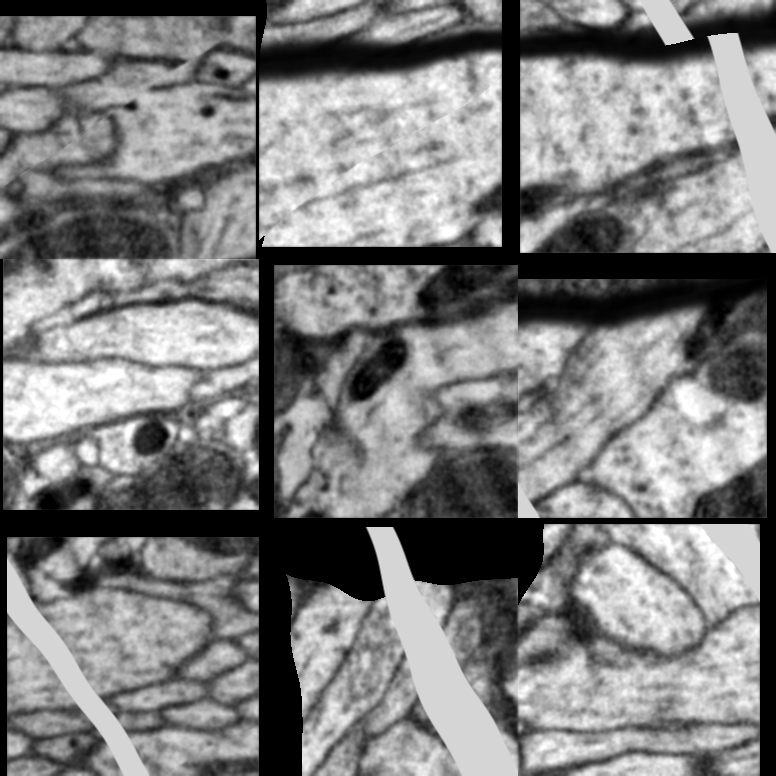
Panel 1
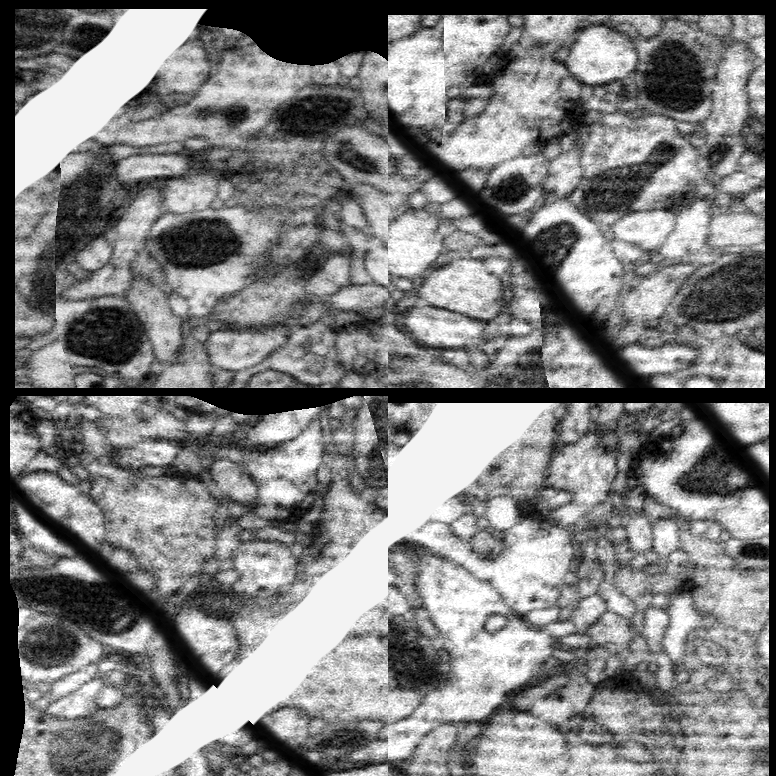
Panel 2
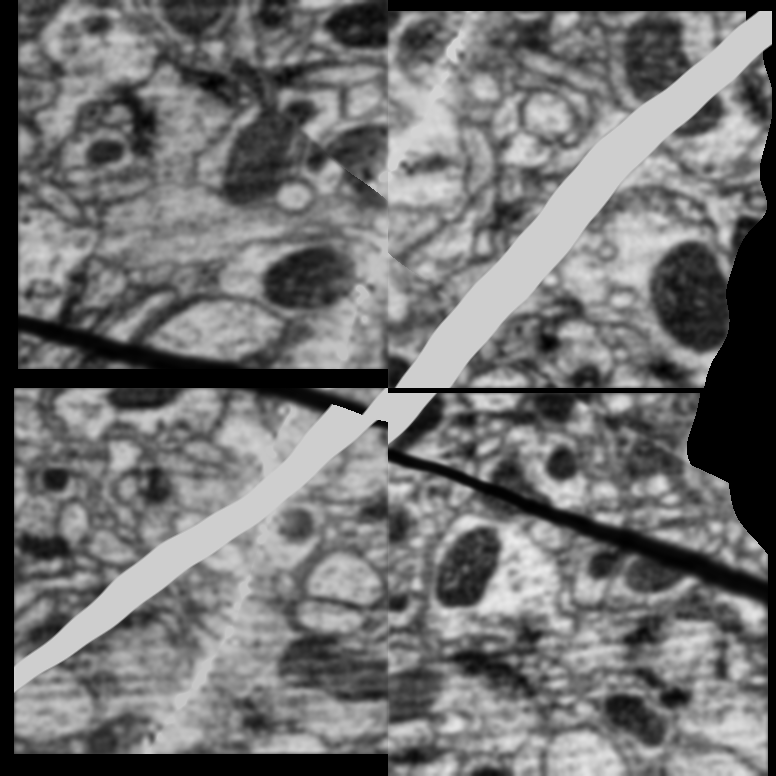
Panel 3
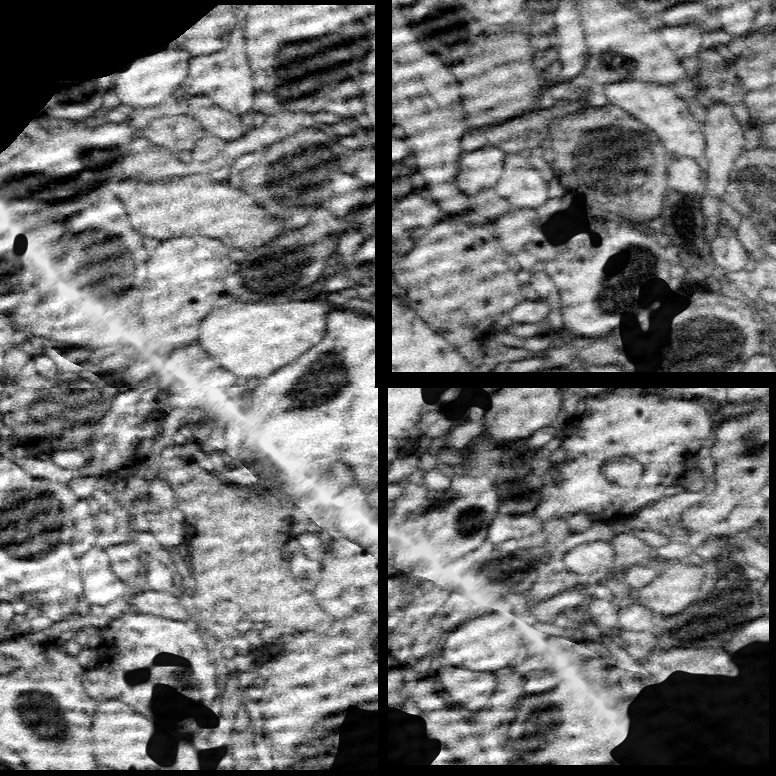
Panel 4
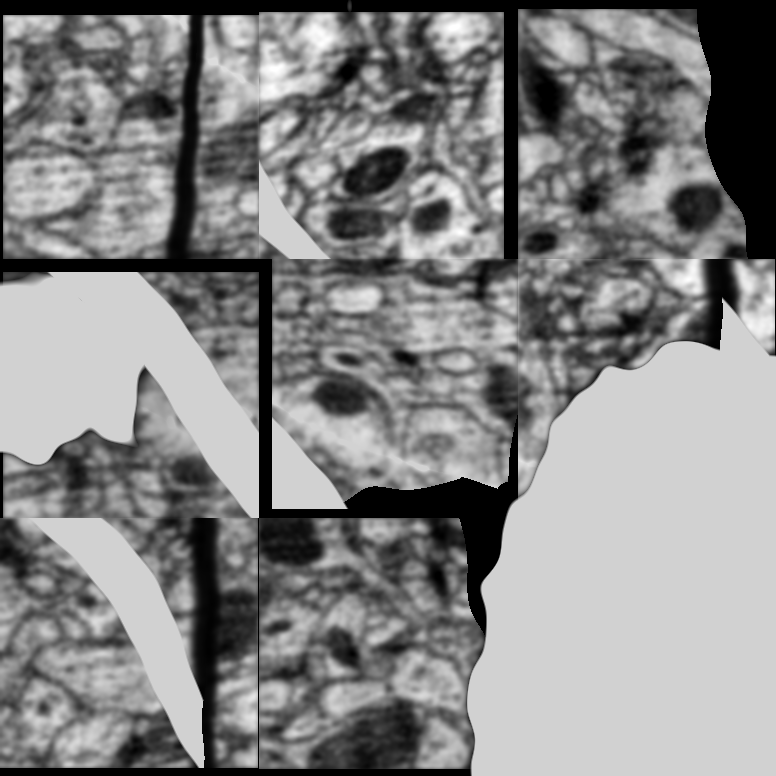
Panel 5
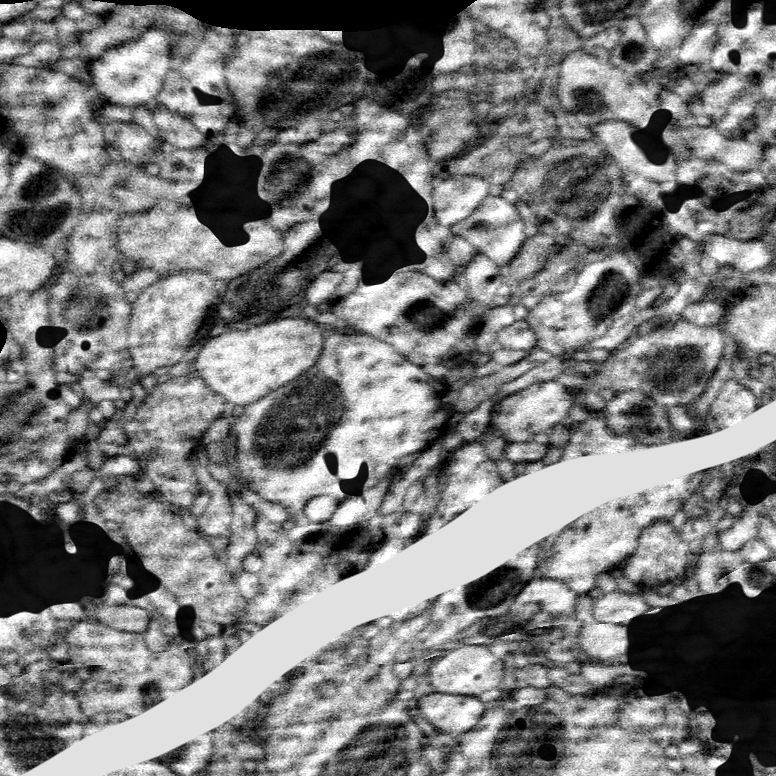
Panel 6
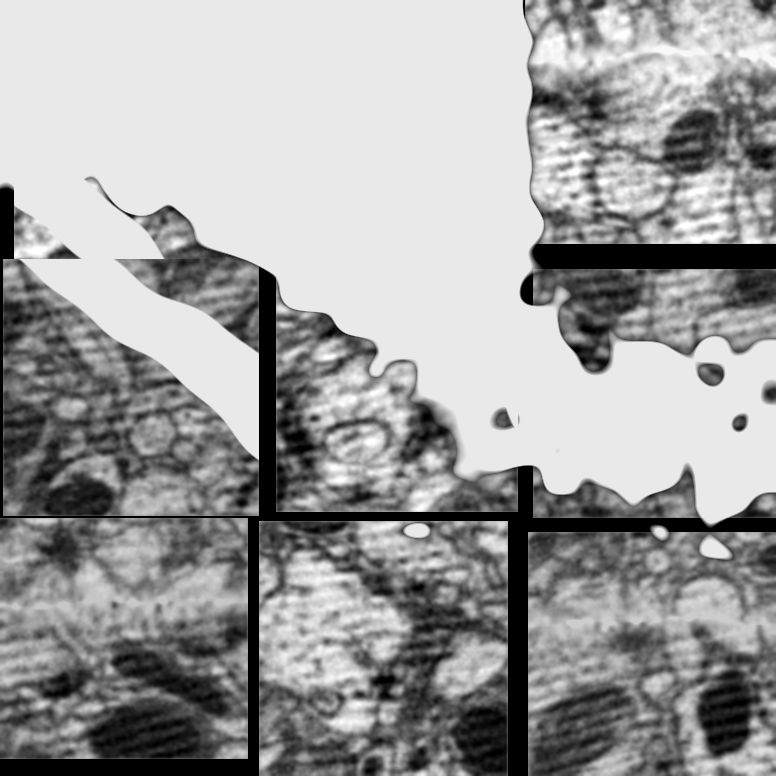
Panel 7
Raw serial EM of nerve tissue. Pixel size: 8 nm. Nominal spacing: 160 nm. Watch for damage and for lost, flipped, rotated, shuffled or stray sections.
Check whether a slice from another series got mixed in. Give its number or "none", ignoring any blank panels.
1

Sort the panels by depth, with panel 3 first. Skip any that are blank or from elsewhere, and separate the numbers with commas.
3, 2, 5, 6, 4, 7

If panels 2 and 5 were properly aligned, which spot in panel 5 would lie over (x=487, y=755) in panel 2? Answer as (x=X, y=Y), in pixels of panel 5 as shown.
(x=11, y=193)

